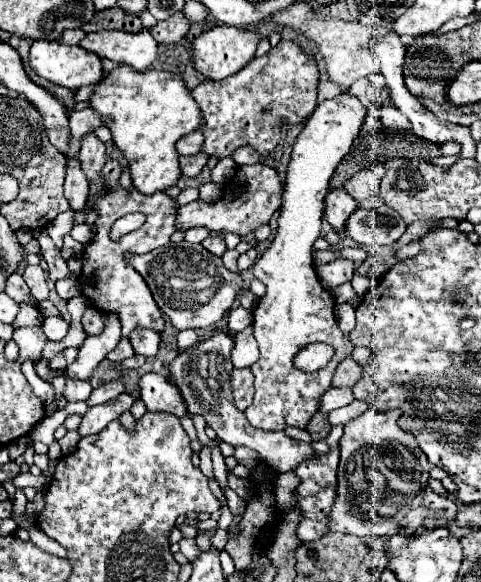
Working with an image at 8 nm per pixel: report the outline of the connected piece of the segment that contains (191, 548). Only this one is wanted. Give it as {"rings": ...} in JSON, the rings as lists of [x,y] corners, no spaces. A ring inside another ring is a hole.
{"rings":[[[183,538],[183,540],[179,542],[179,548],[181,548],[181,552],[183,552],[189,560],[195,560],[195,558],[201,554],[201,550],[197,548],[197,544],[195,544],[193,538]]]}

